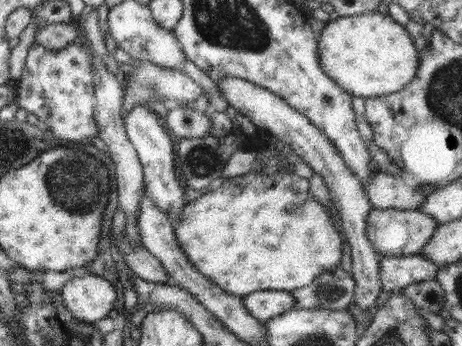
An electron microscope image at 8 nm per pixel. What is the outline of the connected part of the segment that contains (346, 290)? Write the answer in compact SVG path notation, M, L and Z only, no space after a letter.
M341 267L325 271L303 288L289 291L295 297L295 308L348 309L354 301L355 279Z

